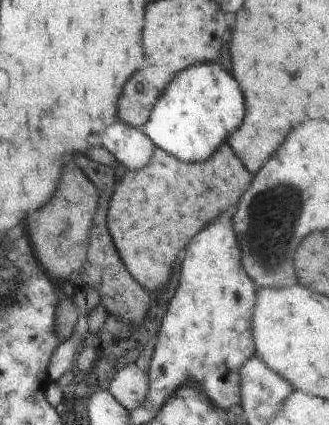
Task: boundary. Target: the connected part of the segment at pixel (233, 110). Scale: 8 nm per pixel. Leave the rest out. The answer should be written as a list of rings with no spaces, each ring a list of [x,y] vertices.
[[[219,62],[181,70],[153,104],[142,130],[161,150],[183,162],[205,162],[237,130],[245,116],[245,99],[235,78]]]

